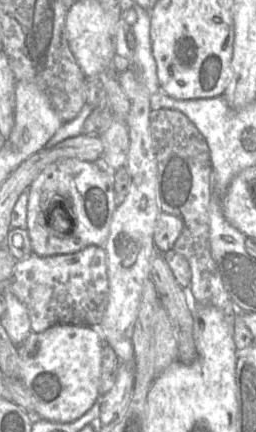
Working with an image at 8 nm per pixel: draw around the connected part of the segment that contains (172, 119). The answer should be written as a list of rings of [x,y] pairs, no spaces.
[[[160,108],[149,115],[150,134],[157,162],[157,201],[161,212],[178,217],[183,228],[173,249],[189,263],[191,294],[198,306],[214,306],[234,325],[238,310],[222,283],[209,246],[209,206],[211,202],[211,161],[207,142],[182,112]]]

